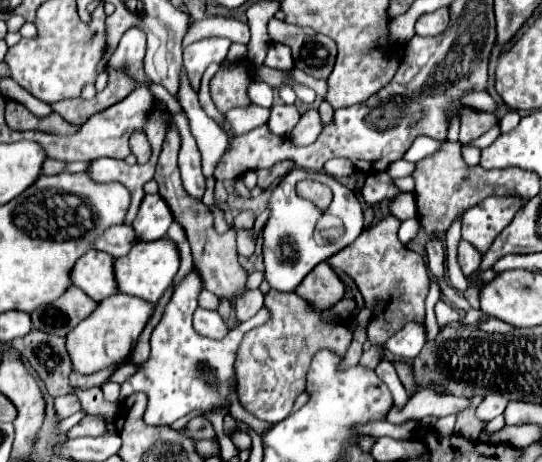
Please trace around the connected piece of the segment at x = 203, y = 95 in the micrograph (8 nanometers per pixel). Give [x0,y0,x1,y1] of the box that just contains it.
[198,64,224,125]

